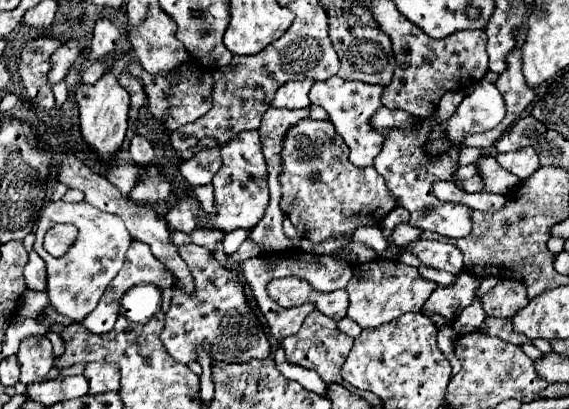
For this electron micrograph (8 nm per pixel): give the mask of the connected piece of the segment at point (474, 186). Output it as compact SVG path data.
M474 165L458 167L458 171L452 177L454 177L454 185L458 185L458 189L462 191L468 191L468 193L482 191L482 179L478 179Z

